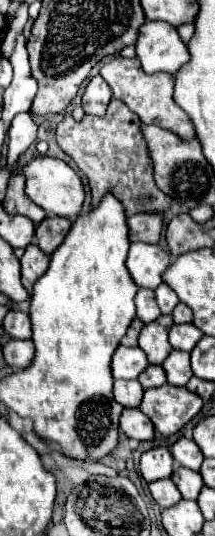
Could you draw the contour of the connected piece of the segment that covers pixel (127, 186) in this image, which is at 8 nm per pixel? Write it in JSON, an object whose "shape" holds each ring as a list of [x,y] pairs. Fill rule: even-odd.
{"shape":[[[101,76],[91,78],[83,94],[83,110],[87,116],[81,124],[77,124],[71,116],[65,116],[65,120],[57,126],[57,142],[89,178],[93,208],[101,202],[105,190],[111,190],[123,202],[127,216],[139,212],[165,212],[171,206],[171,198],[165,196],[153,180],[153,162],[149,160],[149,150],[141,136],[141,120],[125,104],[111,98],[113,94],[109,84]]]}

